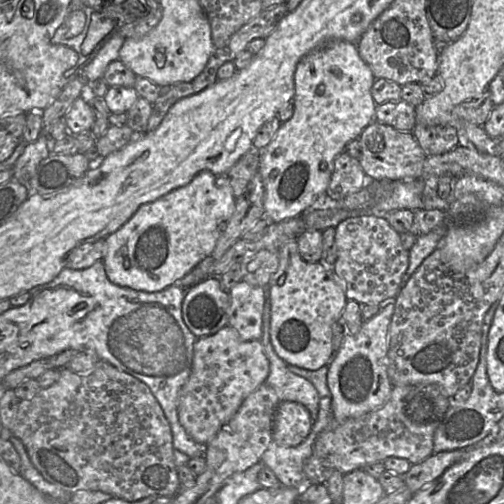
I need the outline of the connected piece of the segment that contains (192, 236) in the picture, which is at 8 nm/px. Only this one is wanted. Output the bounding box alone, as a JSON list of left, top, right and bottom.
[102,170,236,292]

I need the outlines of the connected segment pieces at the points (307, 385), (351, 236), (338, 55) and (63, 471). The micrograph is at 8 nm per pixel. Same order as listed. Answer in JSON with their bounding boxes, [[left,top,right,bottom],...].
[[260,287,331,423],[333,215,409,304],[259,40,376,223],[5,360,181,502]]

